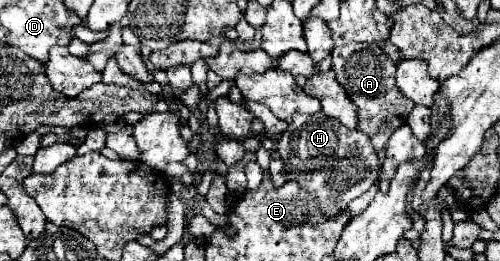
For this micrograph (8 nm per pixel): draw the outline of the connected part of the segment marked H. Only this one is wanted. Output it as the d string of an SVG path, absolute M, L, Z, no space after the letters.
M323 112L293 116L293 124L277 138L277 152L285 162L285 170L289 170L287 178L299 180L301 188L315 196L319 210L327 216L345 210L353 198L367 192L379 178L379 156L369 136L343 126Z

